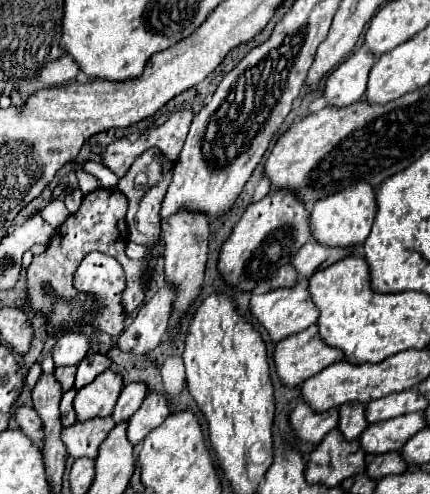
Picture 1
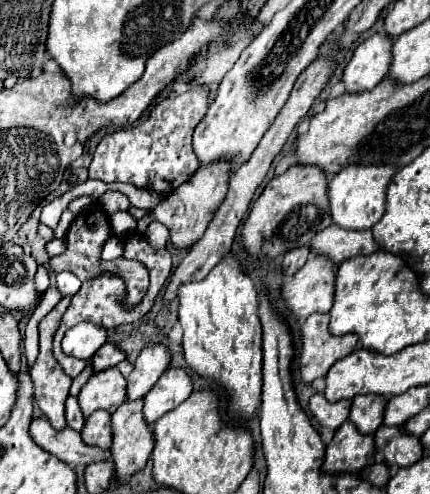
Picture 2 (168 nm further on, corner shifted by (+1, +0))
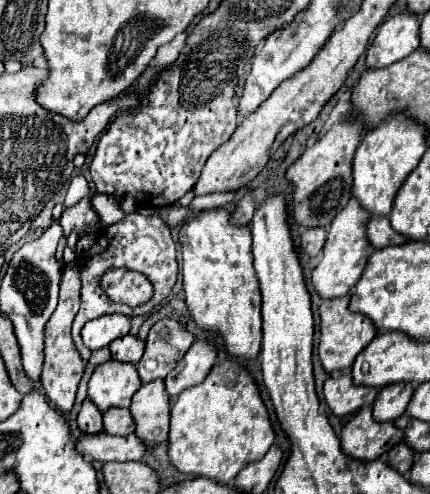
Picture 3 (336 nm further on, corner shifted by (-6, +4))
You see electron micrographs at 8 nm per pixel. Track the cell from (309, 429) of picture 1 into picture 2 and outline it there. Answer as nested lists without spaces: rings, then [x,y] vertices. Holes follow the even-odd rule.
[[[315,393],[309,401],[309,409],[313,413],[313,417],[329,429],[337,429],[343,421],[347,421],[349,411],[351,411],[351,399],[345,401],[327,401],[323,393]]]

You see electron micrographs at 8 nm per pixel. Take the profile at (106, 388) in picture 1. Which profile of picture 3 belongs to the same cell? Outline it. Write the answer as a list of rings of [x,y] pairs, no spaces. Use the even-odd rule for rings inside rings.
[[[110,359],[96,367],[88,383],[88,397],[104,413],[110,407],[130,407],[130,399],[140,385],[140,377],[132,363]]]

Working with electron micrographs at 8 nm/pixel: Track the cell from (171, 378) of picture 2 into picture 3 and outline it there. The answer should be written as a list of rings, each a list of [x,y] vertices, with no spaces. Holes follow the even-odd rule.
[[[208,341],[194,343],[188,349],[188,353],[180,359],[180,363],[164,379],[170,401],[174,401],[180,395],[180,391],[196,387],[196,383],[204,381],[214,361],[216,361],[216,349],[212,343]]]

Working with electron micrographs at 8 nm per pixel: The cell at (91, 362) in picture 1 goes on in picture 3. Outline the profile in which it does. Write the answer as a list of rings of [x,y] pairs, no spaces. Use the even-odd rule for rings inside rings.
[[[124,335],[110,343],[110,351],[112,351],[112,359],[116,359],[116,361],[138,363],[142,357],[142,351],[144,351],[144,341],[134,335]]]

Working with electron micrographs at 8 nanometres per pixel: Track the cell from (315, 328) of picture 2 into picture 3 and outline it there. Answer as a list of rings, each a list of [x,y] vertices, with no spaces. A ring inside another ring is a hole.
[[[348,295],[344,299],[328,299],[320,305],[320,345],[318,345],[318,357],[324,367],[324,371],[332,373],[338,369],[346,369],[354,363],[354,357],[374,339],[376,327],[372,327],[370,319],[364,319],[364,315],[352,315],[348,311]]]

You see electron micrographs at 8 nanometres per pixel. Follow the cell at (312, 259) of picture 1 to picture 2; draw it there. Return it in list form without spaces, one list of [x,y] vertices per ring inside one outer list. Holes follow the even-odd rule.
[[[329,225],[325,231],[321,231],[311,241],[311,247],[315,253],[327,255],[335,263],[343,263],[355,255],[369,255],[379,251],[371,231],[349,231],[337,225]]]

